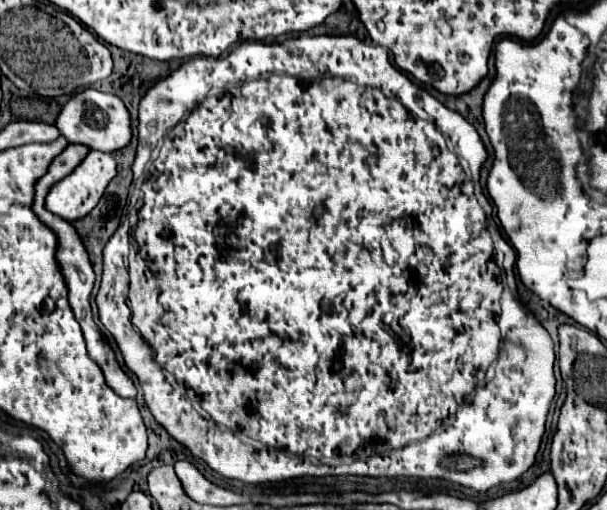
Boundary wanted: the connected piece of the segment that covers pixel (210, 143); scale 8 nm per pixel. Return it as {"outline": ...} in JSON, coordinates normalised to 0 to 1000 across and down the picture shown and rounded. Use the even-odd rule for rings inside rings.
{"outline":[[[501,63],[486,76],[450,84],[407,76],[371,112],[311,116],[288,143],[255,163],[229,206],[229,292],[217,335],[221,349],[236,343],[232,382],[216,410],[216,453],[209,433],[199,437],[170,488],[170,547],[160,575],[160,602],[163,625],[189,661],[209,724],[226,735],[239,790],[259,829],[265,829],[318,892],[331,896],[351,924],[374,939],[394,939],[404,947],[470,943],[499,931],[614,931],[713,935],[736,939],[783,963],[802,963],[812,951],[858,935],[881,908],[881,892],[898,849],[904,794],[914,778],[914,688],[908,684],[904,653],[881,622],[845,641],[829,661],[825,676],[819,641],[822,582],[829,571],[825,527],[829,539],[845,535],[848,492],[822,457],[806,461],[802,453],[799,418],[809,425],[809,406],[789,363],[789,331],[799,308],[802,296],[773,237],[680,163],[641,120],[631,92],[605,88],[578,67],[512,73]],[[700,229],[710,229],[717,245],[700,237]],[[262,276],[269,276],[262,304],[249,312],[249,292],[255,292]],[[213,461],[219,484],[213,500],[211,539],[203,496],[213,488]],[[878,669],[891,669],[891,676],[878,680]],[[809,712],[812,739],[799,751]],[[756,892],[789,900],[792,912],[756,924],[740,912],[740,900]]]}

